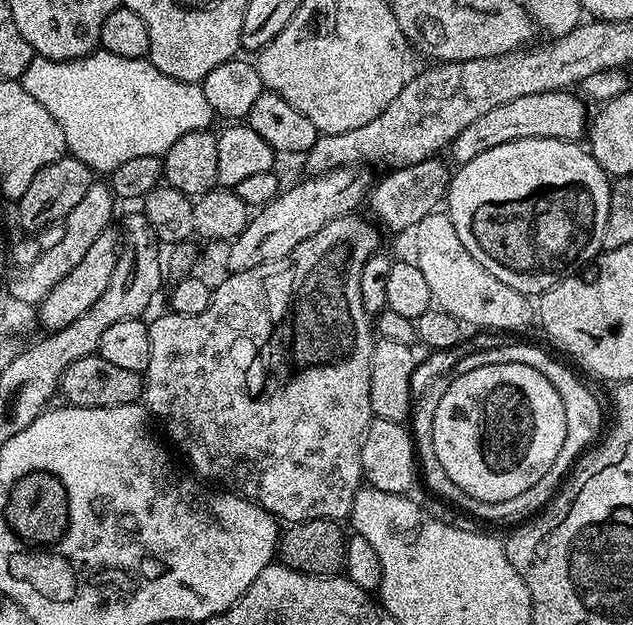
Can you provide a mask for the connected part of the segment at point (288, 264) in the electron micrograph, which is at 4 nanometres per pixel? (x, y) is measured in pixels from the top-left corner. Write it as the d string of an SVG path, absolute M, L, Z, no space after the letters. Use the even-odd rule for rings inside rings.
M361 214L340 216L327 222L327 226L319 230L319 234L299 242L299 246L295 246L295 250L291 250L287 258L251 266L251 270L230 271L229 277L213 288L213 297L203 314L184 316L169 310L166 311L166 316L149 324L151 362L143 374L145 407L156 419L158 416L165 423L166 434L177 443L177 448L183 455L189 456L193 463L192 471L202 481L218 480L222 489L244 496L246 500L254 500L260 508L267 509L271 515L277 517L278 521L289 524L302 524L304 520L341 522L344 521L344 516L345 519L352 517L353 503L358 490L363 486L361 447L363 438L375 419L371 410L371 354L375 332L371 327L370 313L363 306L359 278L363 274L367 258L378 251L377 243L380 242L382 233L376 223L368 219L365 221L357 215Z

